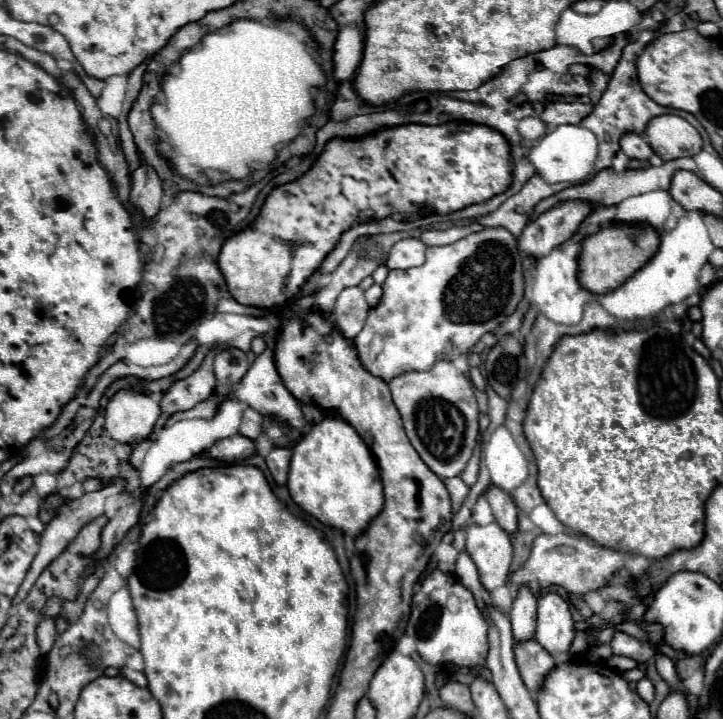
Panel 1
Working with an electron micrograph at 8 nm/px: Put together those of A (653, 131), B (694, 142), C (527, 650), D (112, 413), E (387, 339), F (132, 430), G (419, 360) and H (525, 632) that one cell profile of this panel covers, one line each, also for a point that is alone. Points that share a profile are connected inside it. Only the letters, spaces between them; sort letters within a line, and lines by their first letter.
A B
C
D F
E G
H

